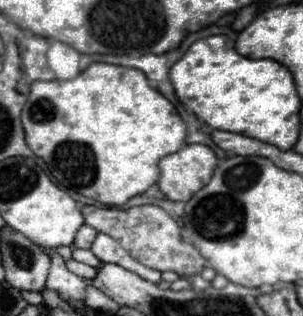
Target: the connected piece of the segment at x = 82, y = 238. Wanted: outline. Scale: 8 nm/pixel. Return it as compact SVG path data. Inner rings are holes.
M83 225L83 227L77 231L77 235L75 235L75 243L73 243L73 247L89 249L89 247L91 247L91 243L93 243L93 239L95 239L95 235L97 235L97 231L95 231L93 227Z

